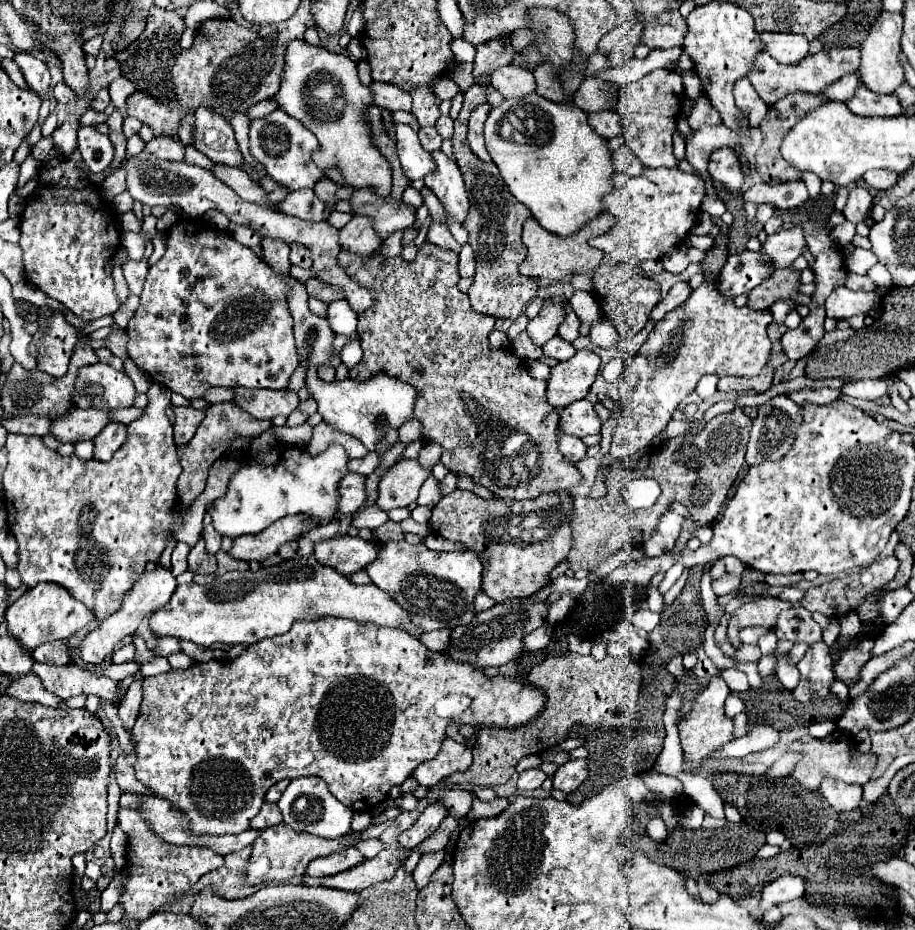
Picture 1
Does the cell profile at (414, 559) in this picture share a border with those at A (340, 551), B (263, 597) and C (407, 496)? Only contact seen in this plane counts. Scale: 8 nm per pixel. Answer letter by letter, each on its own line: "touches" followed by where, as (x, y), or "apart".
A: touches (375, 558)
B: touches (398, 604)
C: apart

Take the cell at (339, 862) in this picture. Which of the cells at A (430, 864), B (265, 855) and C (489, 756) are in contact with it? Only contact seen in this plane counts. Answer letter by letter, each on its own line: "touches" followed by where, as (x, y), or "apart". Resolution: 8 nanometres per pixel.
A: apart
B: touches (326, 855)
C: apart

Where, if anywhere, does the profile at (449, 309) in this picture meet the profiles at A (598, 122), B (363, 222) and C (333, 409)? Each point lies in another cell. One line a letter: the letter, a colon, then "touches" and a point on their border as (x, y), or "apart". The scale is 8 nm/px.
A: apart
B: touches (357, 252)
C: touches (393, 377)

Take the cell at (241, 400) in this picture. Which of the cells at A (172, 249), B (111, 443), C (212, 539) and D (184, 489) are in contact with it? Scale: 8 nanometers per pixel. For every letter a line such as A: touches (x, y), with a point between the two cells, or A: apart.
A: touches (259, 387)
B: apart
C: apart
D: touches (247, 412)

